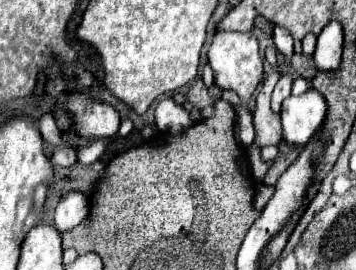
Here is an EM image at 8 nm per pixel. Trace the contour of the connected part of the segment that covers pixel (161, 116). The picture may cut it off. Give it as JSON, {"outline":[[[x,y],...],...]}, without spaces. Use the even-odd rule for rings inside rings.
{"outline":[[[164,98],[156,106],[156,128],[170,132],[170,134],[182,134],[194,124],[190,118],[190,112],[182,106],[176,104],[172,98]]]}

